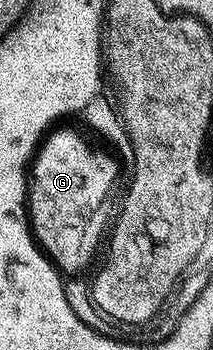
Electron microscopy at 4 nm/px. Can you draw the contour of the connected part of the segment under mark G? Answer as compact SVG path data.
M59 120L52 124L42 126L38 130L38 138L34 138L34 146L30 146L30 154L26 154L26 162L22 162L22 226L26 226L26 238L30 238L30 246L34 246L34 254L50 266L50 274L58 278L58 282L93 282L96 264L105 259L106 252L111 249L110 229L113 228L120 214L125 209L128 201L128 188L132 184L132 159L129 153L118 154L101 154L100 151L94 150L102 142L102 126L98 122L74 122L78 120Z

